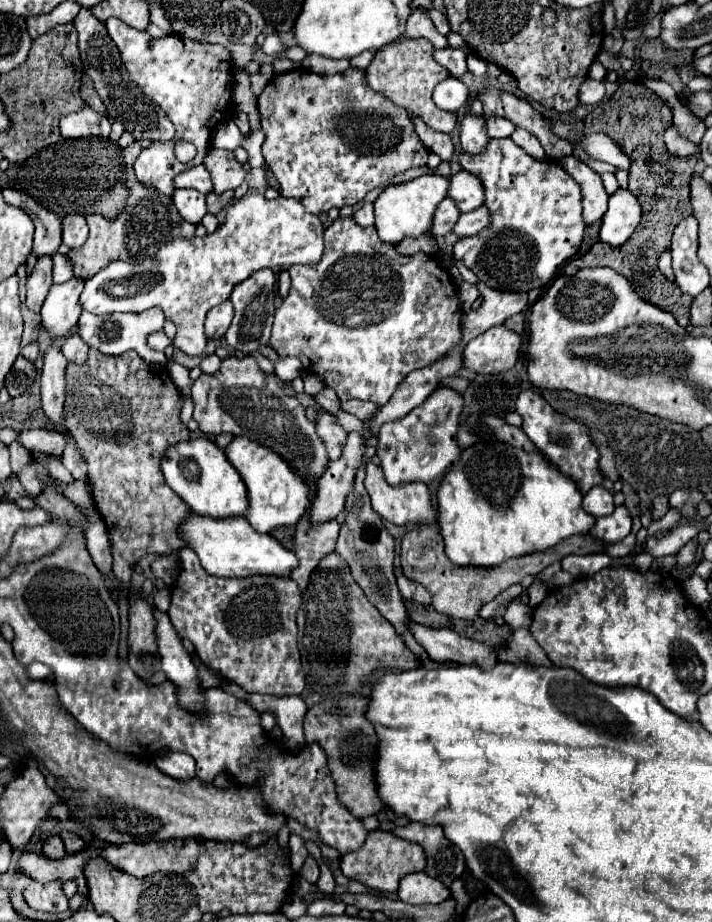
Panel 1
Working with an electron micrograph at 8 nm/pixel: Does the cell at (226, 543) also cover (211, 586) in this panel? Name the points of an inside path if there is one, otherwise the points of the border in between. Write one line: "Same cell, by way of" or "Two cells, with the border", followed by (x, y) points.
Two cells, with the border (184, 546), (192, 549), (198, 555), (203, 569), (209, 575), (214, 575), (215, 577), (252, 578), (252, 576), (266, 575), (267, 577), (290, 578)

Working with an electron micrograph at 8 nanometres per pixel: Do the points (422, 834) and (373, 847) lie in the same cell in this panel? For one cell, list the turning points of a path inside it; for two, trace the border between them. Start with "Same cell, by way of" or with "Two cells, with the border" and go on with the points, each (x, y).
Two cells, with the border (379, 829), (388, 831), (388, 833), (400, 837), (400, 839), (419, 844), (422, 850), (425, 850), (426, 865), (424, 872)

